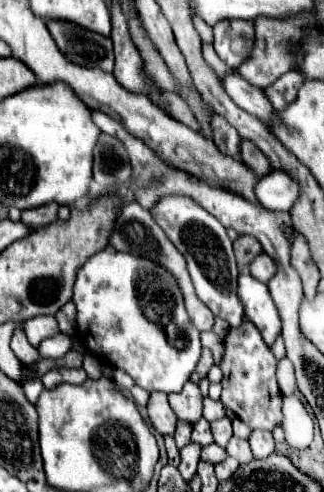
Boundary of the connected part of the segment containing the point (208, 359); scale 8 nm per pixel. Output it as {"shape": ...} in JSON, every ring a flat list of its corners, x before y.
{"shape":[[203,349,201,359,199,359,199,363,197,363,197,367,195,367,193,375,191,375,191,381,193,381,193,383,199,383,203,377,207,377,211,365,213,365,213,355,211,355,209,349]]}

